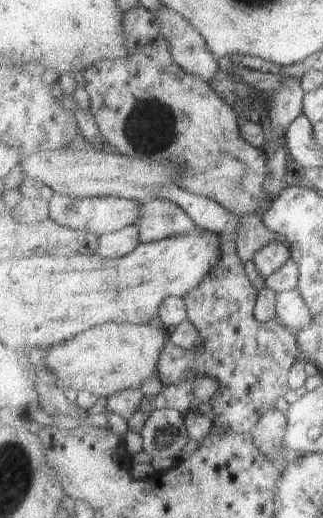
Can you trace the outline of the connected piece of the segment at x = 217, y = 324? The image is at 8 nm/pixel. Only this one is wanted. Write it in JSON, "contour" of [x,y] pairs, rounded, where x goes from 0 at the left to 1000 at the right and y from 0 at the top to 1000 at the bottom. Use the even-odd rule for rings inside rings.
{"contour":[[[684,452],[684,481],[690,500],[672,519],[610,558],[567,573],[579,581],[585,618],[628,647],[628,670],[616,678],[579,678],[523,658],[492,689],[492,722],[508,743],[610,724],[675,732],[684,755],[644,784],[672,840],[786,838],[802,813],[861,788],[864,770],[901,759],[898,724],[932,691],[932,674],[920,643],[864,612],[820,624],[796,616],[805,564],[765,535],[724,454]]]}

